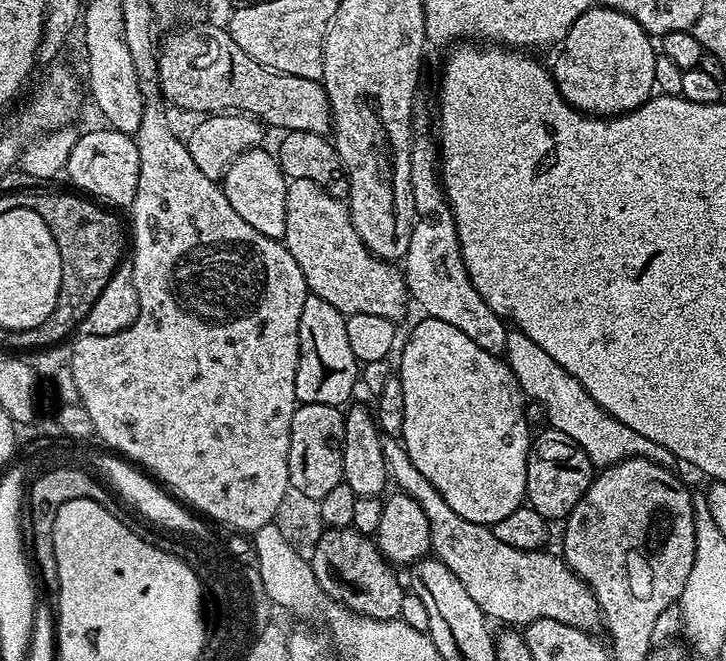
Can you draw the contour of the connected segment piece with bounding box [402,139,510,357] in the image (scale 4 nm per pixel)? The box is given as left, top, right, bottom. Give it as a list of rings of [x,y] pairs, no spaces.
[[[428,140],[415,141],[410,154],[410,182],[414,190],[416,221],[410,234],[410,246],[402,261],[402,271],[409,297],[414,301],[415,307],[417,304],[421,308],[424,316],[433,316],[442,322],[450,322],[450,326],[462,330],[462,334],[466,334],[466,338],[471,338],[477,346],[482,346],[482,350],[503,357],[510,328],[498,314],[494,314],[494,310],[490,310],[490,306],[486,306],[486,302],[482,302],[482,294],[478,294],[478,290],[474,290],[474,282],[470,282],[466,262],[462,258],[458,230],[452,217],[452,207],[444,194],[440,174],[440,154],[433,141],[432,144]]]

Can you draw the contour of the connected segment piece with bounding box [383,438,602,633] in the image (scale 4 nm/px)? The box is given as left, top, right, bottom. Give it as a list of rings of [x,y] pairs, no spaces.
[[[396,438],[385,439],[383,443],[391,483],[414,498],[414,502],[422,506],[426,522],[430,522],[431,555],[450,568],[489,621],[501,620],[504,626],[527,626],[542,618],[554,618],[554,622],[566,622],[566,626],[590,633],[601,627],[596,595],[588,583],[568,567],[563,555],[556,553],[555,556],[549,550],[531,552],[506,546],[506,542],[494,538],[489,525],[470,522],[454,514],[454,510],[446,506],[446,498],[442,498],[422,470],[410,462],[410,454],[403,443]]]

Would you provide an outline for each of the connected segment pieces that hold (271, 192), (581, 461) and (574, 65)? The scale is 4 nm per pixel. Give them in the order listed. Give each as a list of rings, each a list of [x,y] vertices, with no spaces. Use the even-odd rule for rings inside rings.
[[[258,147],[243,152],[226,170],[222,177],[222,187],[230,206],[234,206],[234,211],[249,226],[254,226],[258,234],[283,241],[286,234],[286,194],[289,179],[280,169],[279,159],[273,153],[271,156],[264,151],[263,147]]]
[[[551,426],[545,427],[545,432],[535,433],[528,449],[528,465],[526,466],[526,504],[527,507],[538,510],[542,518],[549,522],[563,521],[578,506],[582,494],[592,484],[594,465],[590,458],[574,442],[574,438],[566,438]]]
[[[603,6],[588,8],[572,23],[572,28],[565,34],[558,51],[560,53],[557,54],[556,61],[550,64],[552,79],[556,81],[564,101],[577,108],[579,112],[605,118],[621,116],[642,106],[654,95],[654,62],[658,48],[653,37],[649,36],[646,30],[642,30],[642,26],[638,26],[638,22],[630,18],[630,14]]]

